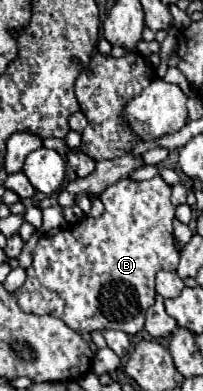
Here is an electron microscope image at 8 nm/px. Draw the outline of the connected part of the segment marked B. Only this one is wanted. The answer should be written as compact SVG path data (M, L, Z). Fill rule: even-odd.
M154 176L146 182L122 178L102 192L104 212L100 218L84 218L82 222L60 230L56 236L40 236L34 262L26 270L26 282L16 290L16 302L26 314L48 314L64 320L76 332L122 330L128 336L144 328L146 310L154 304L154 276L158 270L176 270L180 250L174 242L172 218L176 206L170 202L172 188Z

